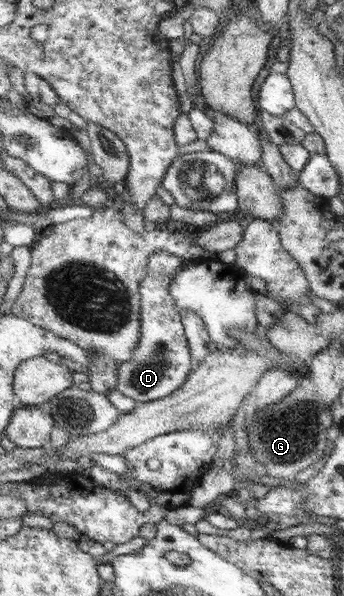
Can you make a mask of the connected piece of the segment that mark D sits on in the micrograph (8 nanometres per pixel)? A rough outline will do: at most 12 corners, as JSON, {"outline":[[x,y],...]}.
{"outline":[[149,268],[140,285],[142,336],[118,369],[138,403],[168,398],[200,367],[174,276]]}

